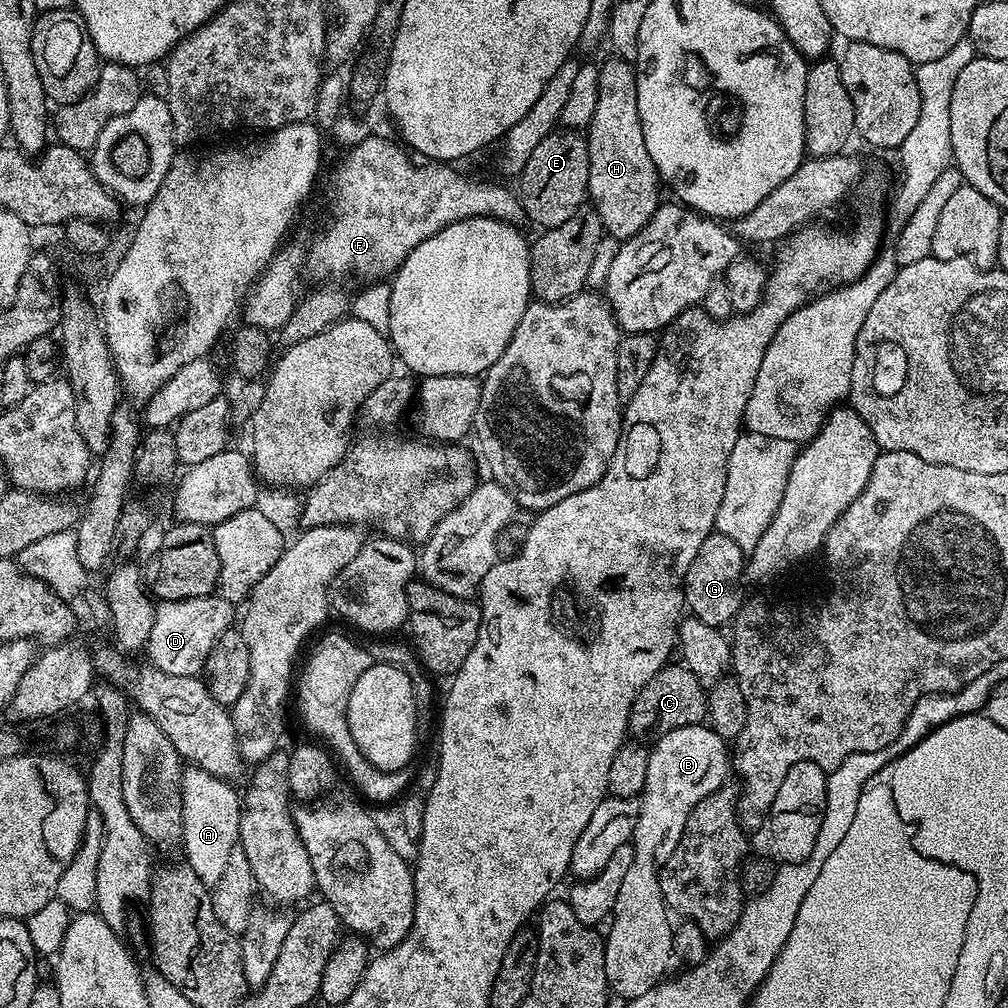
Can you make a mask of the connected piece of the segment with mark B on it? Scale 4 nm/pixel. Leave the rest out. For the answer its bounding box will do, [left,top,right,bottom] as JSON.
[604,722,730,998]

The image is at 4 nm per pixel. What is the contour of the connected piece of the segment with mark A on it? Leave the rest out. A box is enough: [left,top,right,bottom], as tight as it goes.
[182,766,242,886]

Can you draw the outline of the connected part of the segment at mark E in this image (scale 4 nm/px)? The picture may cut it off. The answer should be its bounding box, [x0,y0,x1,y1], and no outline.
[518,130,589,230]

